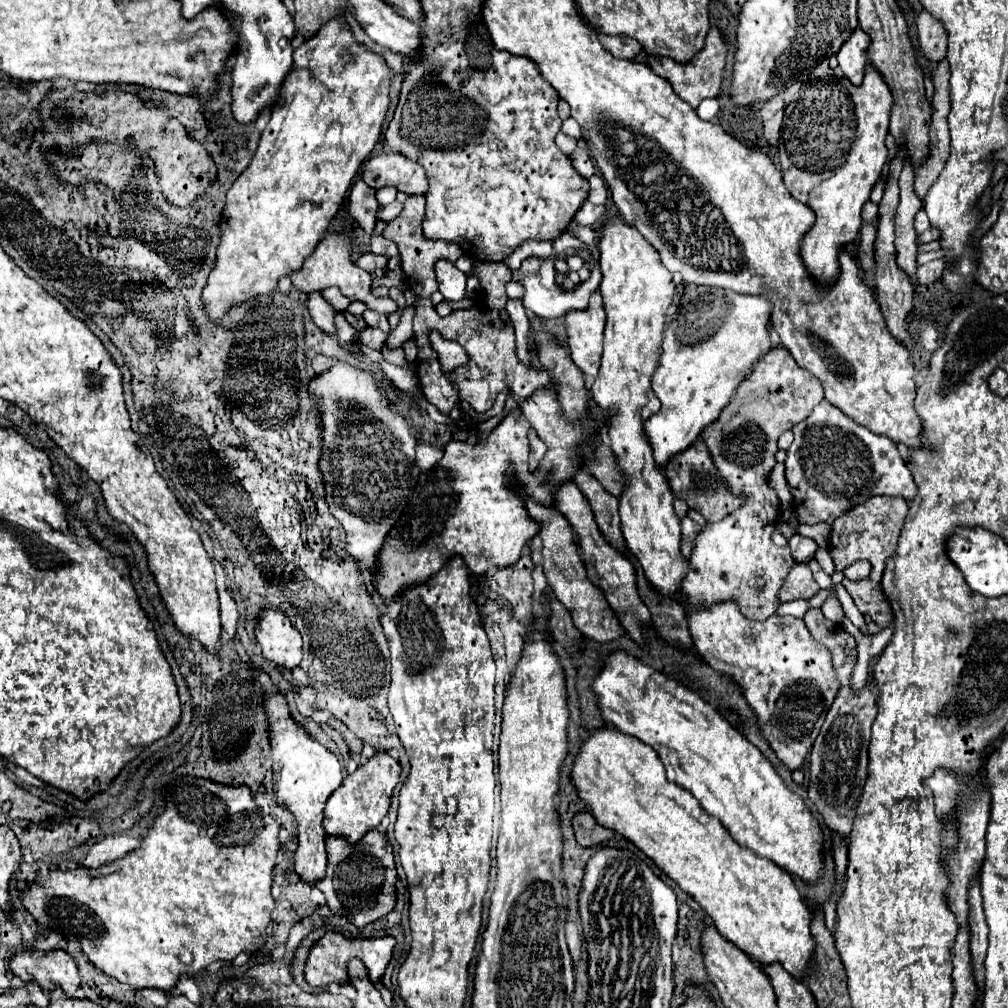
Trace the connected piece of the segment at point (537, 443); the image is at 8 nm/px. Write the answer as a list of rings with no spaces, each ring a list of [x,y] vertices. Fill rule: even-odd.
[[[530,432],[530,468],[532,470],[538,466],[544,454],[546,454],[546,444],[534,432]]]

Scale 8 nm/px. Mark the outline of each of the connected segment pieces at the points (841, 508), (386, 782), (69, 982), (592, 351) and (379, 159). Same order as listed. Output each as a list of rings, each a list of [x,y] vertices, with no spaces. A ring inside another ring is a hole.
[[[822,400],[812,414],[792,428],[794,442],[786,450],[786,482],[788,490],[794,496],[794,512],[800,524],[832,524],[838,516],[848,512],[858,504],[858,496],[900,496],[908,502],[918,492],[918,486],[912,478],[912,472],[904,464],[902,456],[896,450],[896,444],[884,436],[872,434],[868,428],[856,424],[852,418],[842,414],[828,400]]]
[[[376,754],[366,764],[358,766],[354,774],[344,778],[342,786],[330,796],[324,810],[324,830],[328,836],[344,836],[350,844],[360,842],[360,838],[376,828],[388,814],[392,790],[398,784],[400,764],[388,754]]]
[[[22,950],[18,951],[9,962],[10,969],[14,975],[18,976],[22,982],[36,982],[43,991],[52,992],[54,988],[62,988],[66,996],[74,998],[74,992],[80,988],[80,976],[76,962],[70,954],[64,950],[54,950],[54,952],[40,952],[40,950]]]
[[[592,292],[586,310],[568,310],[564,316],[568,348],[574,364],[588,376],[598,374],[606,314],[600,292]]]
[[[382,152],[372,156],[362,168],[362,180],[376,190],[384,186],[396,186],[408,196],[418,196],[428,190],[424,168],[398,152]]]

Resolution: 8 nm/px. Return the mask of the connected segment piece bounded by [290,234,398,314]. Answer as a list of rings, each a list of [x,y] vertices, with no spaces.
[[[328,234],[318,248],[314,250],[312,256],[308,256],[302,264],[300,270],[290,272],[292,284],[294,288],[310,294],[310,292],[320,292],[328,286],[338,286],[342,290],[344,296],[348,296],[350,300],[360,300],[366,302],[368,308],[382,312],[382,314],[392,314],[398,310],[398,306],[394,304],[392,298],[374,298],[372,296],[372,288],[370,288],[370,274],[362,268],[358,268],[352,260],[352,236],[350,234]]]

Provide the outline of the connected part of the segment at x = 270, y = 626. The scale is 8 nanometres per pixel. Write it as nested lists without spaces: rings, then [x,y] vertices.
[[[264,610],[256,626],[256,640],[262,646],[262,656],[286,670],[302,662],[302,636],[290,624],[288,616],[278,610]]]

